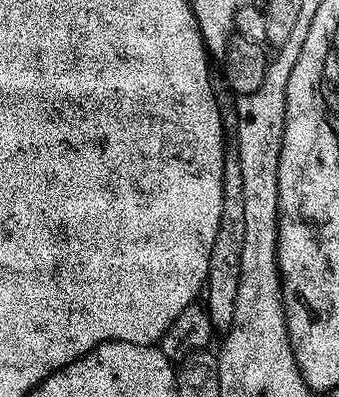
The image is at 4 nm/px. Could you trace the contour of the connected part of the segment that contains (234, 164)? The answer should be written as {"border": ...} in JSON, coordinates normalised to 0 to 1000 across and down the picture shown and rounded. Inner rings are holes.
{"border":[[[696,393],[664,401],[658,441],[658,542],[646,552],[646,584],[622,622],[622,652],[611,662],[611,703],[599,738],[599,776],[631,836],[661,844],[676,836],[693,798],[693,761],[705,733],[705,693],[717,662],[717,446]]]}

